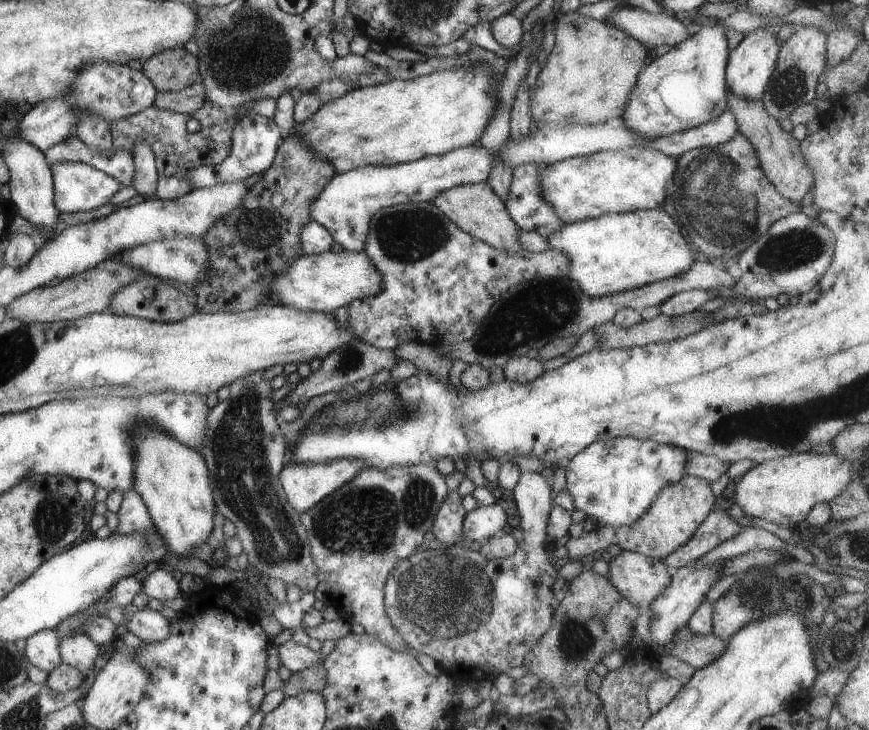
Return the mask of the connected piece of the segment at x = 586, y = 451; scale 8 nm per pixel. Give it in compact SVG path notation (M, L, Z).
M615 437L599 439L588 444L583 450L574 454L563 462L565 489L573 502L573 509L583 512L591 518L595 518L598 526L629 526L638 520L641 514L649 508L649 504L655 500L655 496L667 488L669 484L677 482L684 475L685 462L688 456L681 447L659 444L652 440L635 437Z

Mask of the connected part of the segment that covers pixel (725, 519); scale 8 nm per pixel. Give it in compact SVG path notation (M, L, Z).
M718 509L710 510L703 522L695 529L693 536L671 553L661 557L660 561L670 571L674 571L676 568L685 566L687 562L695 561L715 546L719 546L723 540L739 534L744 529L725 512L719 512Z

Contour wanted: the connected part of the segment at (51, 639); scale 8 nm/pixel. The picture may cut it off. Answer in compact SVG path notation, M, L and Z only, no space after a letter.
M41 629L25 639L24 657L35 668L47 673L62 662L58 649L59 638L55 632L55 629Z

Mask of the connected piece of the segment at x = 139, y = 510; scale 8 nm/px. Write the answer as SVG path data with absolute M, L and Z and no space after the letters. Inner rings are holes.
M133 489L122 492L122 501L116 512L118 524L115 534L131 534L131 532L151 532L154 528L153 521L141 496Z

